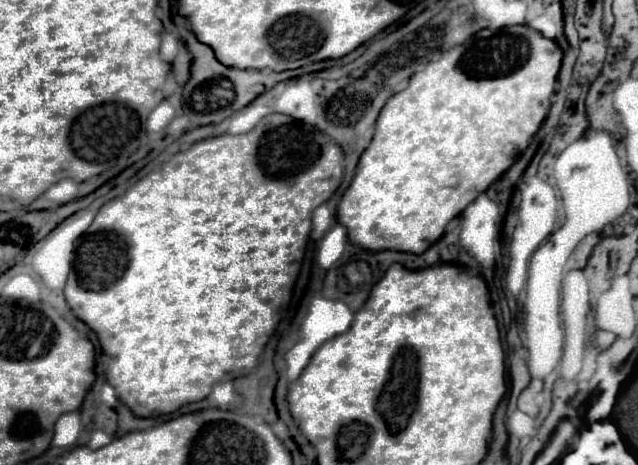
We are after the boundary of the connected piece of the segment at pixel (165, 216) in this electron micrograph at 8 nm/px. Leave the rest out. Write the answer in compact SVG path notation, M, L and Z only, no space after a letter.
M271 113L263 117L261 123L249 133L205 139L191 145L187 151L173 155L173 159L161 165L159 171L151 171L133 187L129 187L125 195L107 201L99 209L97 217L81 235L81 241L77 245L77 259L73 263L75 275L65 285L65 299L71 311L97 333L103 355L107 357L107 383L117 389L117 397L133 411L135 417L157 417L173 413L181 405L205 399L211 393L213 385L217 385L219 381L233 381L247 375L255 367L257 357L261 355L279 323L279 311L275 309L282 309L290 301L311 231L311 213L335 193L337 187L333 185L333 179L337 177L339 181L339 177L343 175L341 159L341 149L325 141L321 137L321 131L301 123L295 125L295 119L291 119L289 115Z

